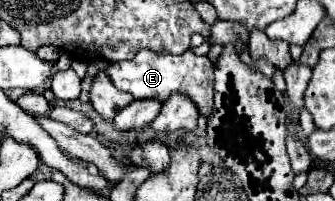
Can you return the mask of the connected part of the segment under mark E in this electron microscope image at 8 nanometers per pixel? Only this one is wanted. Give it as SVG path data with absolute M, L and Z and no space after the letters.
M143 49L131 61L111 63L107 67L107 75L111 77L111 81L117 89L131 93L135 99L157 99L163 103L173 93L183 93L197 105L197 109L203 117L209 119L213 113L213 69L211 69L211 61L209 61L209 57L195 55L191 49L187 49L181 55L155 53L155 51Z

